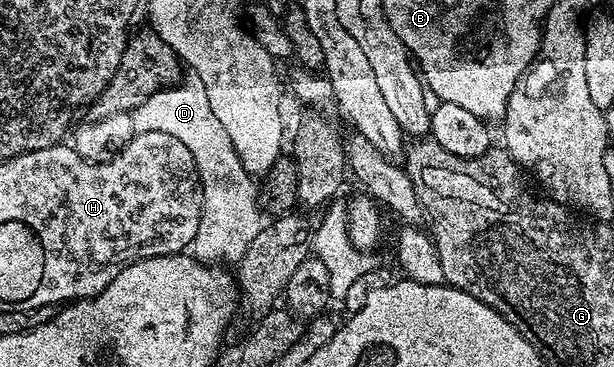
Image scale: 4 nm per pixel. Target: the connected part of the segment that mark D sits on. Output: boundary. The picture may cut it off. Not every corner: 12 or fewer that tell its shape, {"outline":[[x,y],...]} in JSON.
{"outline":[[196,78],[131,113],[135,133],[179,138],[201,179],[202,262],[238,255],[259,184]]}

